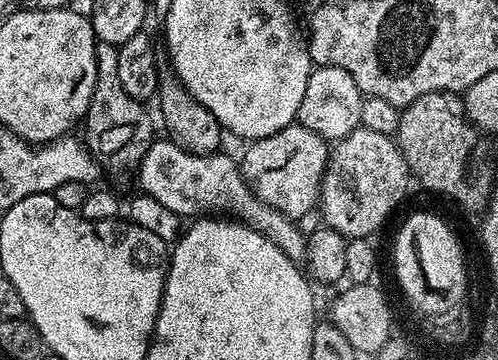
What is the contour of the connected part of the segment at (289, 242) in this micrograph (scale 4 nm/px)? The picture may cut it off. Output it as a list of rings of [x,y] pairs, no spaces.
[[[167,138],[154,139],[141,163],[135,168],[137,184],[141,187],[138,189],[182,218],[201,218],[206,214],[224,214],[226,217],[236,218],[251,230],[275,242],[275,246],[279,246],[279,250],[283,250],[287,258],[291,258],[299,266],[304,265],[307,236],[304,231],[301,233],[302,225],[287,214],[275,210],[275,206],[267,206],[267,202],[257,197],[242,176],[238,161],[223,153],[224,151],[218,150],[210,156],[191,154],[187,150],[179,150],[179,146],[175,146]]]

